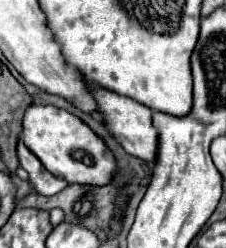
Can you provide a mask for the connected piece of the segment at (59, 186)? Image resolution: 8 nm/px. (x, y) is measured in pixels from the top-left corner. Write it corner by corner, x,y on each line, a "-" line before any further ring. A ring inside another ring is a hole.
22,141
18,143
18,159
20,159
20,167
24,167
28,171
30,183
34,185
34,189
40,195
56,195
56,193
60,193
68,185
66,181
60,181
54,175
50,175
42,167
38,157
34,157
34,153
30,153
30,149
26,149
26,145

